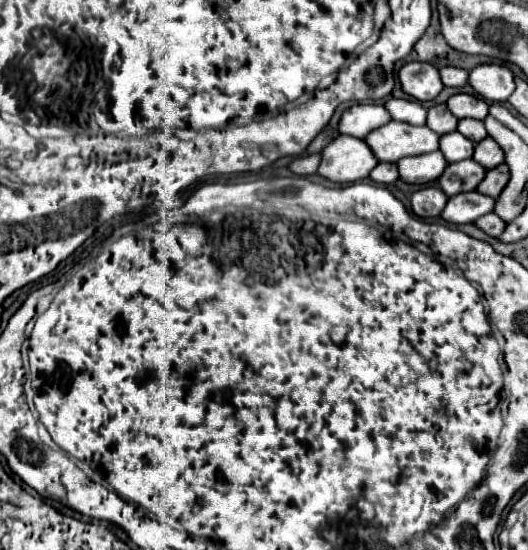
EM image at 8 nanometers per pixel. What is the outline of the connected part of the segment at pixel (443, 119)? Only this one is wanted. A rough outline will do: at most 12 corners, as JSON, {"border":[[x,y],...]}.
{"border":[[444,104],[428,110],[426,124],[438,136],[456,130],[458,118]]}

